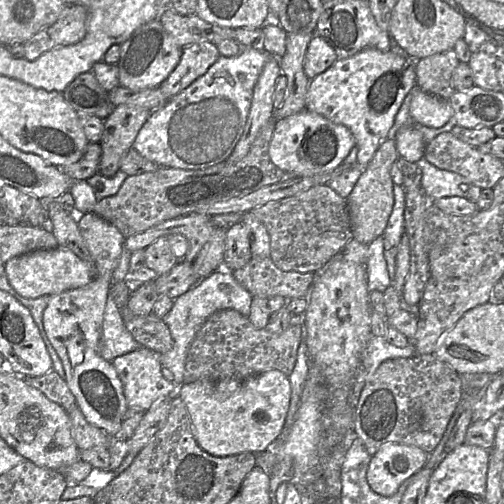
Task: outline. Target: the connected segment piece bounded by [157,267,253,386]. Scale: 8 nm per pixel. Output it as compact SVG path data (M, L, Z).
M224 267L213 272L208 277L201 279L186 293L174 299L172 309L162 318L162 321L170 330L174 340L174 346L170 351L164 354L157 354L163 367L167 367L173 372L174 381L172 383L176 386L183 384L188 350L197 331L208 317L224 309L233 309L249 317L252 297L253 296L246 289L237 283L232 271Z

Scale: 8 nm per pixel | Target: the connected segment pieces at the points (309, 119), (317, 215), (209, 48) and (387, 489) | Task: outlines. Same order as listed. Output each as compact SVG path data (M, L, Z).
M307 109L276 121L269 156L280 169L295 177L311 177L338 167L355 146L351 131Z
M327 184L313 186L295 196L270 201L247 213L255 215L265 225L270 236L270 257L282 271L318 272L353 239L347 200Z
M209 41L184 47L178 65L159 86L163 95L168 100L173 98L203 76L219 57L220 53L216 44Z
M385 443L372 455L367 470L371 489L382 496L392 496L400 485L427 463L429 453L406 444Z

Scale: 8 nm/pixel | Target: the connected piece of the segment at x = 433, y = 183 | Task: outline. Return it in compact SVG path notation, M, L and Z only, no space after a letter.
M424 157L416 163L422 172L421 186L432 200L453 196L465 198L469 189L468 185L474 185L460 174L435 167Z

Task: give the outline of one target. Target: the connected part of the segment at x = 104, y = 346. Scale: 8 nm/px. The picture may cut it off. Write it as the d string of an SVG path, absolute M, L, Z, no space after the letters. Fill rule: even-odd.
M109 291L102 322L100 355L111 362L114 358L140 347L141 345L126 328L122 311L110 296Z

